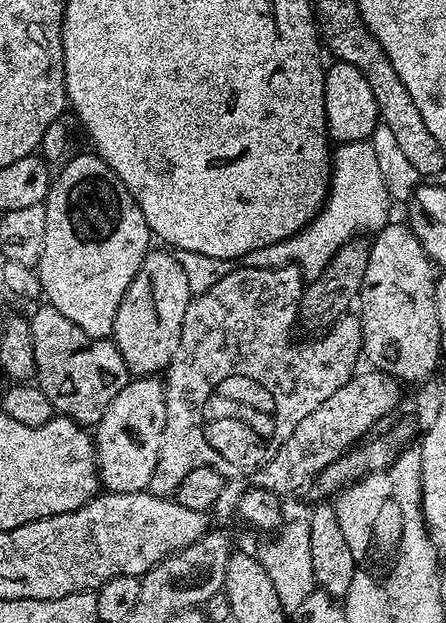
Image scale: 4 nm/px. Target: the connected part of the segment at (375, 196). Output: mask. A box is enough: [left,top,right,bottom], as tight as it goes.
[262,141,393,280]

